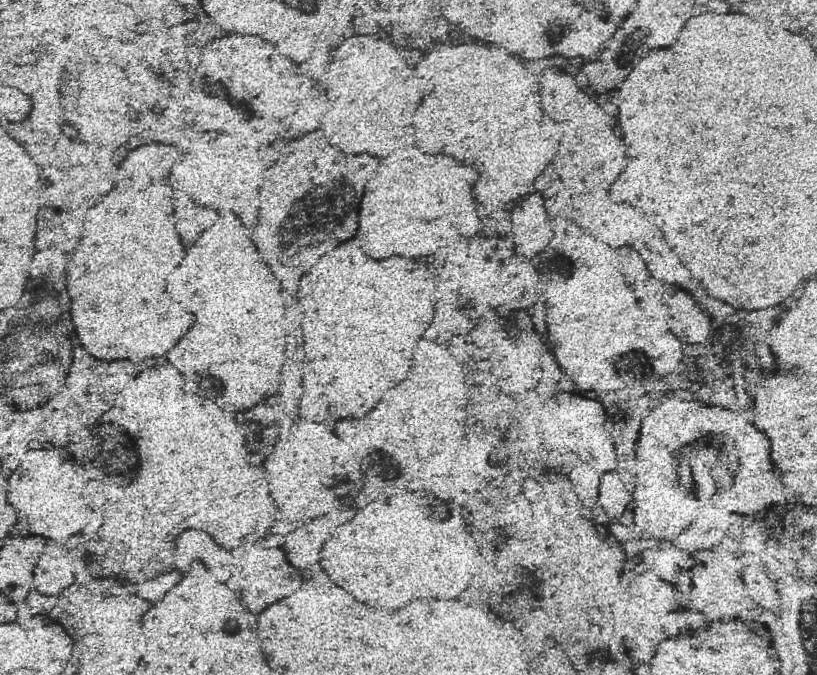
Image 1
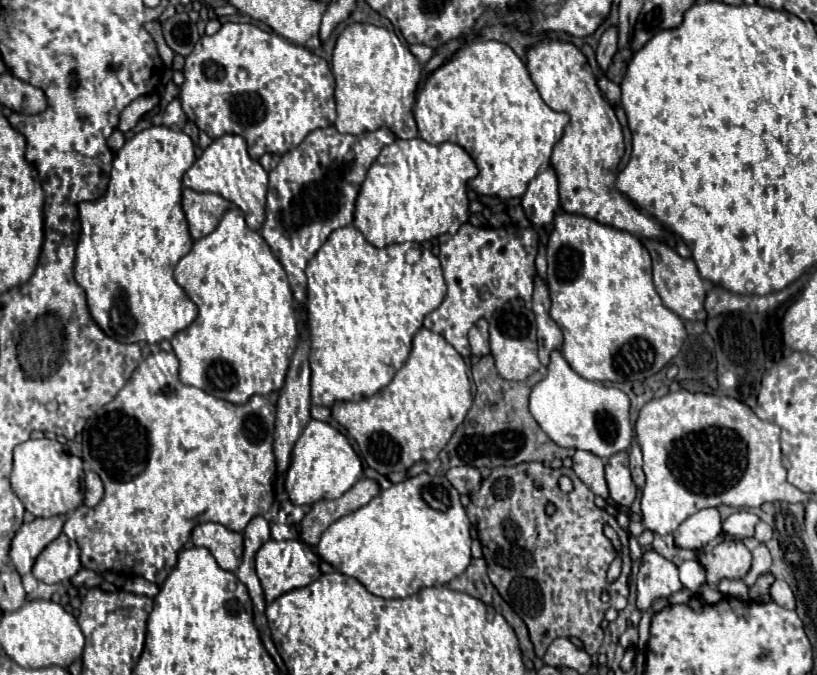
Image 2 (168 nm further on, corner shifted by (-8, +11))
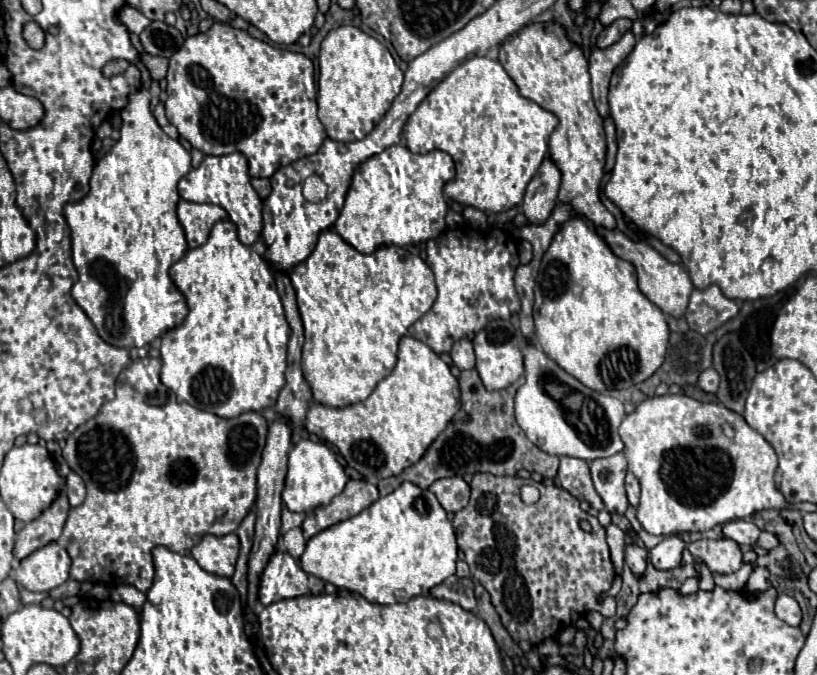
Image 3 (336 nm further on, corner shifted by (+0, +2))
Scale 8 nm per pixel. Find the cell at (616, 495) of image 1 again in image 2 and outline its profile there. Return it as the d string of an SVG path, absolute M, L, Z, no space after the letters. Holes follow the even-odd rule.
M616 453L606 461L606 481L610 489L610 497L624 507L630 507L636 497L636 485L630 477L628 469L628 453Z

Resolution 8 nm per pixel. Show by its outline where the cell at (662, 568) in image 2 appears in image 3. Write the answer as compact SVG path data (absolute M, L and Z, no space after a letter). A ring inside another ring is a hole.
M626 540L626 546L624 546L624 560L626 560L626 564L630 566L630 570L640 576L640 574L644 572L644 568L646 568L648 550L642 548L642 546L638 546L638 544L634 544L634 542L628 542L628 540Z

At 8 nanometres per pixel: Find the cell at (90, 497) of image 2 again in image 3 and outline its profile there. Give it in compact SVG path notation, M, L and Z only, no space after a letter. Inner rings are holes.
M70 472L66 478L66 494L70 500L70 506L80 506L80 502L84 502L86 498L86 486L82 482L82 478L76 472Z

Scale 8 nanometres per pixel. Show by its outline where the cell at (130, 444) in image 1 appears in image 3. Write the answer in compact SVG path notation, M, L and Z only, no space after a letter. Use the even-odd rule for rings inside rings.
M150 356L134 360L126 370L120 372L118 380L116 380L116 398L102 404L96 418L92 418L84 426L78 426L74 430L74 434L68 436L66 446L62 448L62 456L68 462L70 470L80 474L80 478L86 484L86 500L80 506L70 508L68 520L66 520L62 535L58 539L58 543L68 550L70 558L72 558L70 578L78 580L78 582L84 582L84 580L102 582L106 586L130 584L130 586L138 588L140 592L146 592L152 586L152 576L154 576L154 564L152 564L152 548L154 546L166 546L172 552L188 552L206 534L224 536L224 534L234 532L240 526L240 522L244 520L244 516L248 514L248 510L254 506L254 500L256 500L256 470L258 470L258 464L262 460L262 450L264 450L264 444L266 444L266 436L268 436L268 424L266 424L266 420L260 412L248 412L248 414L240 414L238 418L226 420L226 418L216 418L216 414L208 414L204 410L198 410L198 408L194 408L186 402L176 402L176 396L172 394L172 390L168 390L160 382L160 360L150 358Z

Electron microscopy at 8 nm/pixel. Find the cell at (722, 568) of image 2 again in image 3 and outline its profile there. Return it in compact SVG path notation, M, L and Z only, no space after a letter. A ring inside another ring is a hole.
M702 538L690 542L688 550L698 562L706 562L708 568L718 574L736 572L744 564L740 546L730 538L718 538L718 540Z

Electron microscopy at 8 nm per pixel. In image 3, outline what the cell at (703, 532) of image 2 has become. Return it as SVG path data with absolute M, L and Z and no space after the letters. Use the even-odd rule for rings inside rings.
M668 536L650 550L650 562L656 570L676 568L682 560L682 550L684 550L684 542L678 536Z

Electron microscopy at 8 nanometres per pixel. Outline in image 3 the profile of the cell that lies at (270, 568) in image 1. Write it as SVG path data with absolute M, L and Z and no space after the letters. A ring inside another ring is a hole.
M274 552L260 578L258 600L268 606L284 598L312 594L312 578L288 552Z

